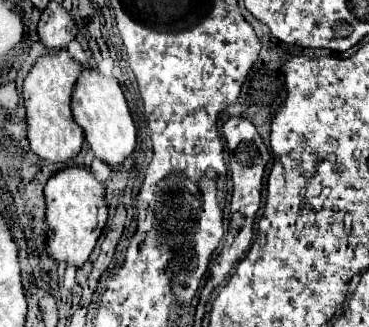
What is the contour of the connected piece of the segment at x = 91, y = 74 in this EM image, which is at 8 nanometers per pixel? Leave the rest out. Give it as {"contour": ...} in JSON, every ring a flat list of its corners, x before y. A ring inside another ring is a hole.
{"contour":[[85,67,73,93,73,117,85,131,85,139,91,145,97,159,107,163,111,169,121,169,125,159,133,153,137,143,137,129,123,97,123,91,115,77,107,79,97,71]]}

